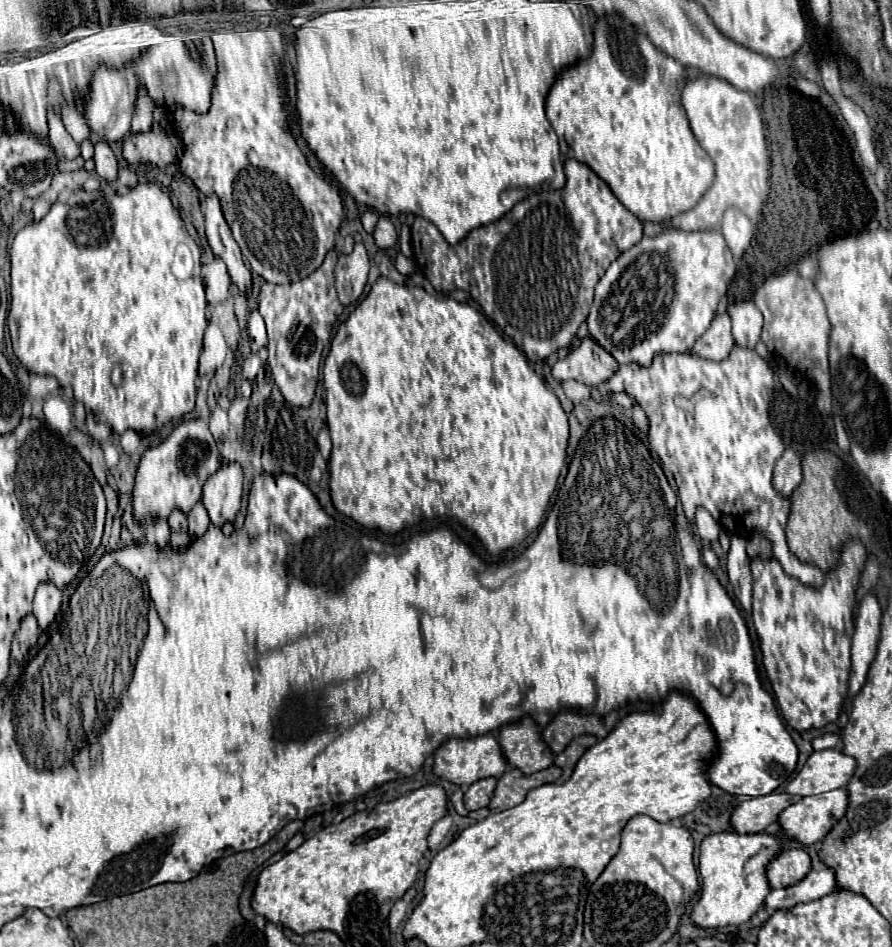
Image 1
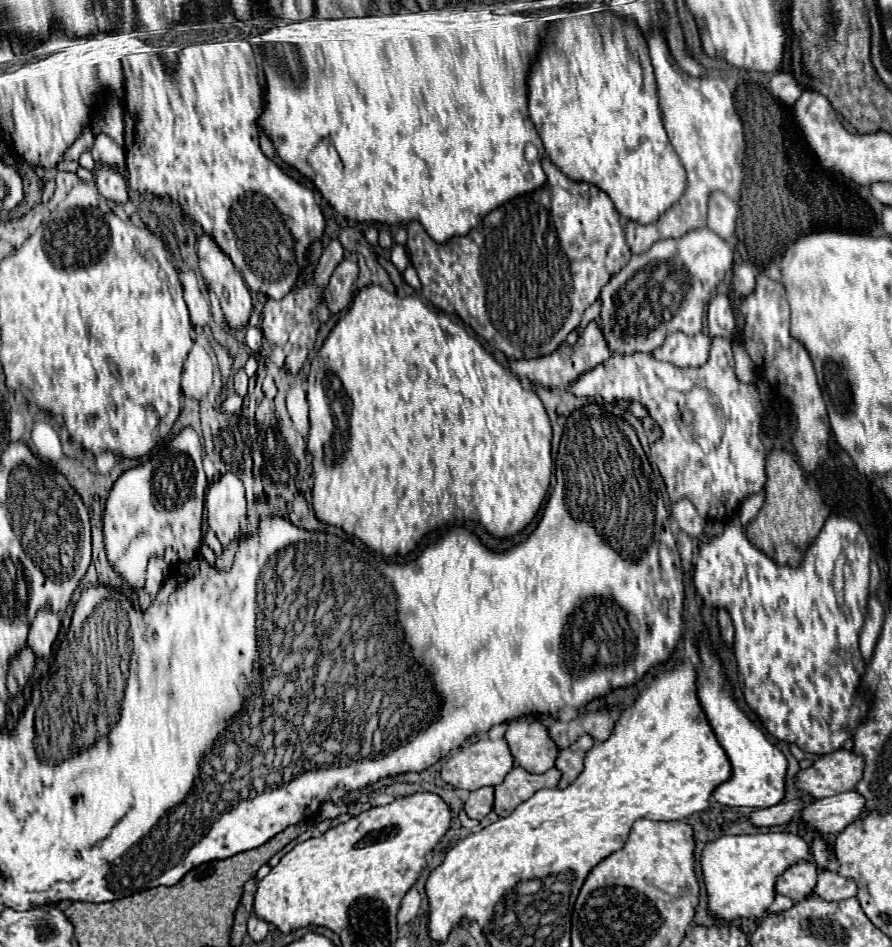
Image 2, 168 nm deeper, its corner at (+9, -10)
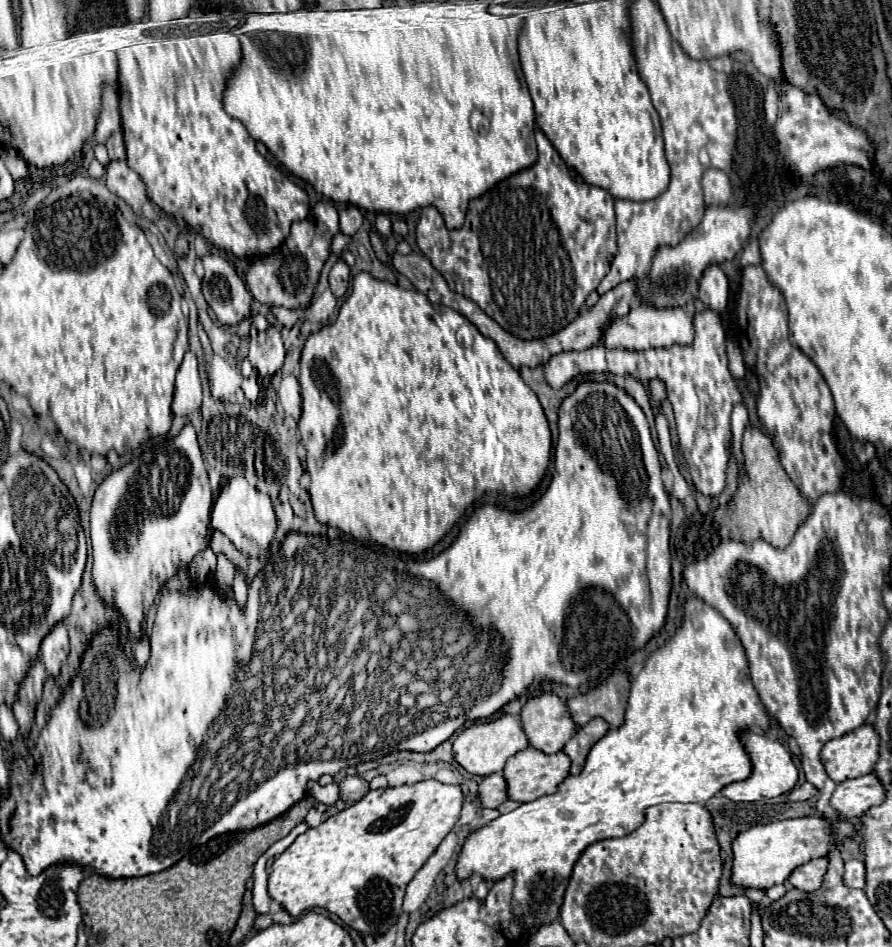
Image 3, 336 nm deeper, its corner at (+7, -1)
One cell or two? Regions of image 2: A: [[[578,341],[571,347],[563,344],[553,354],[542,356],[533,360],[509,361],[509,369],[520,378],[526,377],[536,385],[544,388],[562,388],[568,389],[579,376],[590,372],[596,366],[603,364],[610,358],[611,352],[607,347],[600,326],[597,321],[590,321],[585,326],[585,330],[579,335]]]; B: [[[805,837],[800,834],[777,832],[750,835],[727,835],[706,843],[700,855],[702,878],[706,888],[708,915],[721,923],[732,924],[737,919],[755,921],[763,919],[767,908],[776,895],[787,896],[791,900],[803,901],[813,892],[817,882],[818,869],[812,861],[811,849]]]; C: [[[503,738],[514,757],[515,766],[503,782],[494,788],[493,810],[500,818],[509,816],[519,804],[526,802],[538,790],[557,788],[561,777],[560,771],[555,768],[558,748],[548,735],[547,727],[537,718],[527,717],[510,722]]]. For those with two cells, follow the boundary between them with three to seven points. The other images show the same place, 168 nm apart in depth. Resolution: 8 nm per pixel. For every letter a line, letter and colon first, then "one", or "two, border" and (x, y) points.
A: one
B: two, border (811, 860), (792, 863), (775, 880), (774, 892), (776, 894)
C: two, border (515, 765), (517, 764), (531, 773), (541, 773), (552, 766), (554, 767)

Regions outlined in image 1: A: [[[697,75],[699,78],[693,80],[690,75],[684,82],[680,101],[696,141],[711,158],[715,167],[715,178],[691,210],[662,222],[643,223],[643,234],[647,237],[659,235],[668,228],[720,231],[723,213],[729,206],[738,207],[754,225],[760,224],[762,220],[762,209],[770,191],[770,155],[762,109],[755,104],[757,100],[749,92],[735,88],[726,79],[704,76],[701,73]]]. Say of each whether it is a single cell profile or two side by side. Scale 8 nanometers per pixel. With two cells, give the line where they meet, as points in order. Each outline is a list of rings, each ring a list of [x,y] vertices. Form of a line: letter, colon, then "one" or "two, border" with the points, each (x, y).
A: one

